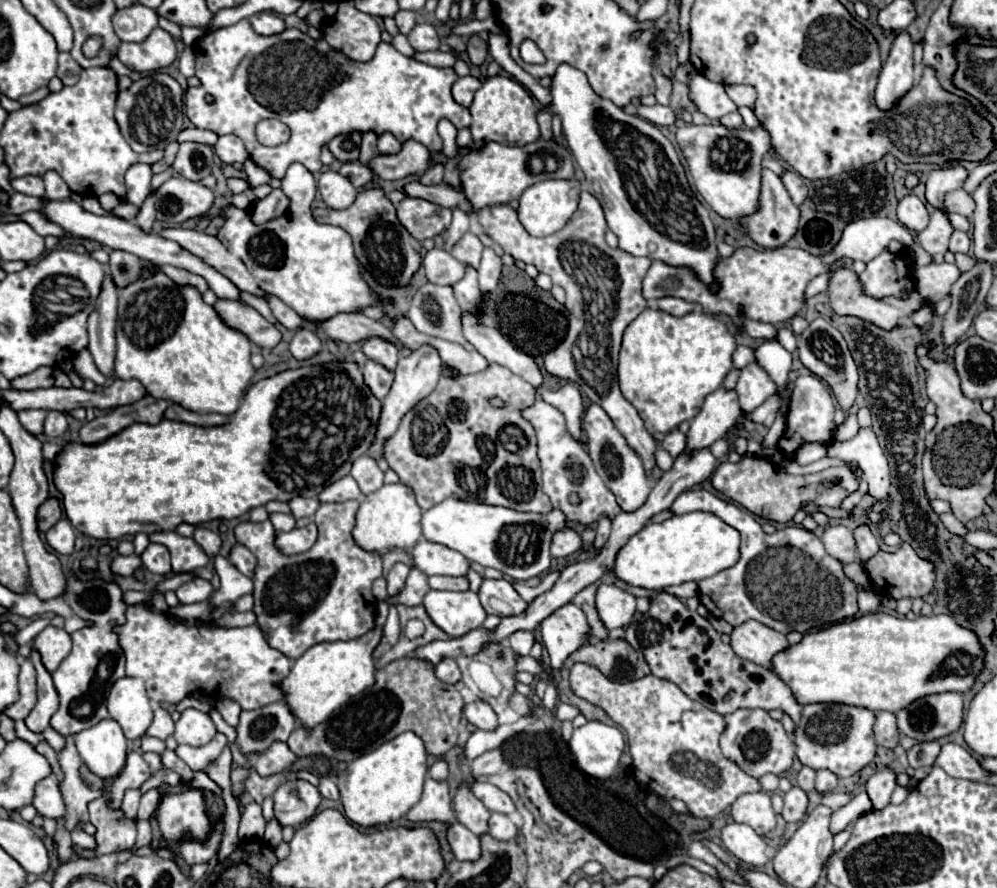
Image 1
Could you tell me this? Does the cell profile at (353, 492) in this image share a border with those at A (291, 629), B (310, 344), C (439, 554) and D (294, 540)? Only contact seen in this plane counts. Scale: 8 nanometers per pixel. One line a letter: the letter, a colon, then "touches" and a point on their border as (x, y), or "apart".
A: touches (340, 501)
B: apart
C: apart
D: apart

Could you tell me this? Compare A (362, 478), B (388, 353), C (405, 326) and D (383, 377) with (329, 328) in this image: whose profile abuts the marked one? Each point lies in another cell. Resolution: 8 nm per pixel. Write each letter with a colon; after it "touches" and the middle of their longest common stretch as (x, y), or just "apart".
A: apart
B: touches (383, 340)
C: touches (395, 336)
D: apart

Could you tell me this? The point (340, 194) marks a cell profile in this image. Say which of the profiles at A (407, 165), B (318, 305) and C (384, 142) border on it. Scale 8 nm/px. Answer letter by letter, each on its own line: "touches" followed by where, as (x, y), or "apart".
A: apart
B: touches (316, 184)
C: apart

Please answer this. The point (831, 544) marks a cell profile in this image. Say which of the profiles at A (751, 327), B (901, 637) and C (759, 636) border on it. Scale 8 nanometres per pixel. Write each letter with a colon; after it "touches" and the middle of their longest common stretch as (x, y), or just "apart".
A: apart
B: apart
C: apart

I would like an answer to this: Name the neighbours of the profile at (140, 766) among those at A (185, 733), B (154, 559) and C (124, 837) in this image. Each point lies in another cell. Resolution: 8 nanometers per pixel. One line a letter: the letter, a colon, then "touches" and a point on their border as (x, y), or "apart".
A: apart
B: apart
C: touches (109, 802)

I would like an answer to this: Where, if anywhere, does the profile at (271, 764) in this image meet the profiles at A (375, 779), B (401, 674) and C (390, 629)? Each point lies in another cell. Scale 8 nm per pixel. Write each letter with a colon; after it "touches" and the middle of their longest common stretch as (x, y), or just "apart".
A: apart
B: touches (291, 750)
C: apart

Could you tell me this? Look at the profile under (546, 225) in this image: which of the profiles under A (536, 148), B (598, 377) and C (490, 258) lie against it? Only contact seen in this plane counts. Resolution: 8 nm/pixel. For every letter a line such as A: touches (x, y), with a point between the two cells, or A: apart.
A: touches (545, 180)
B: touches (552, 232)
C: apart

